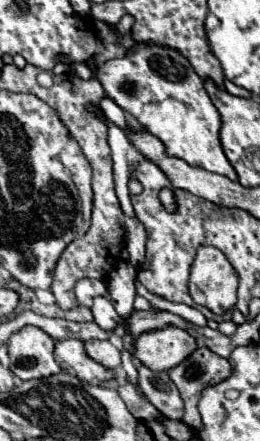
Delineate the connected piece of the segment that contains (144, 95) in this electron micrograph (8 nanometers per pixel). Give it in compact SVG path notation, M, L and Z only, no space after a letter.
M145 44L127 52L123 58L113 58L97 66L95 78L103 84L107 96L165 144L171 156L179 156L191 166L223 174L233 182L237 180L219 140L221 116L211 104L203 80L179 50Z

